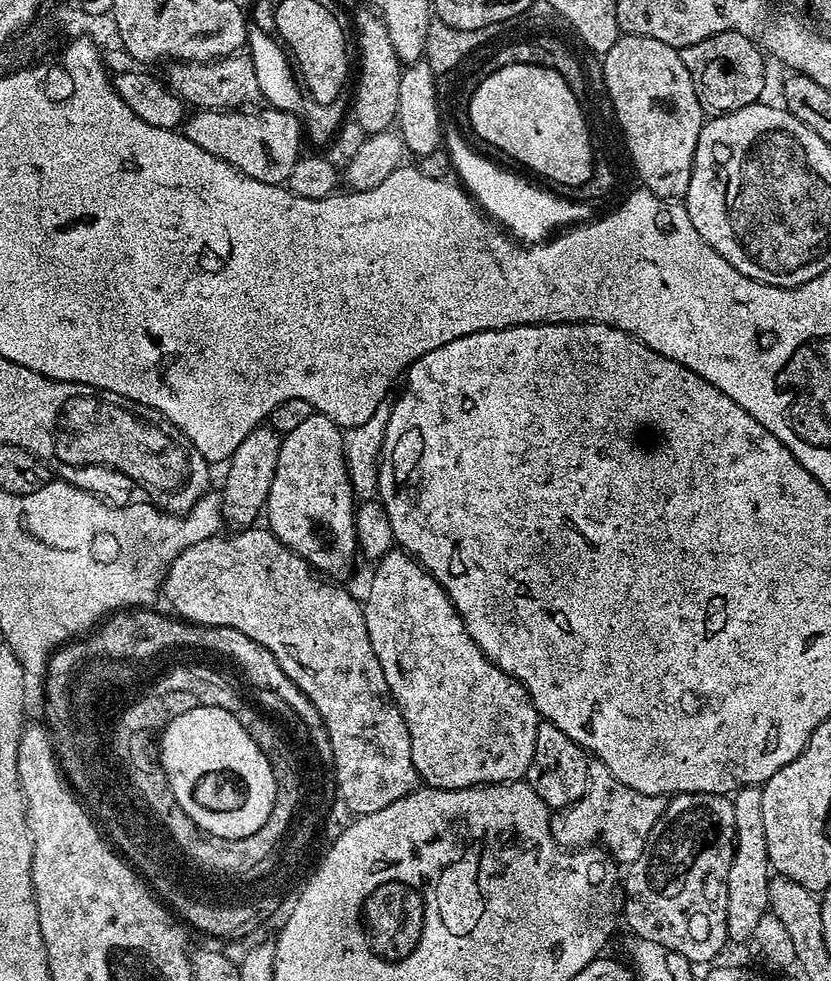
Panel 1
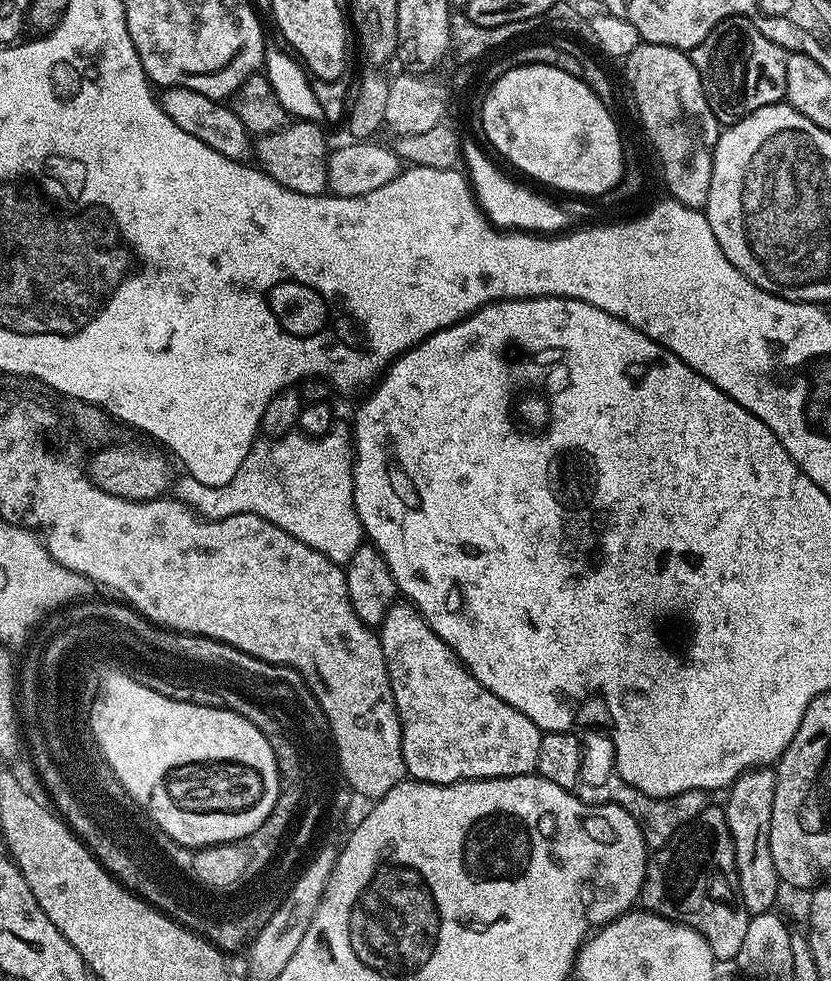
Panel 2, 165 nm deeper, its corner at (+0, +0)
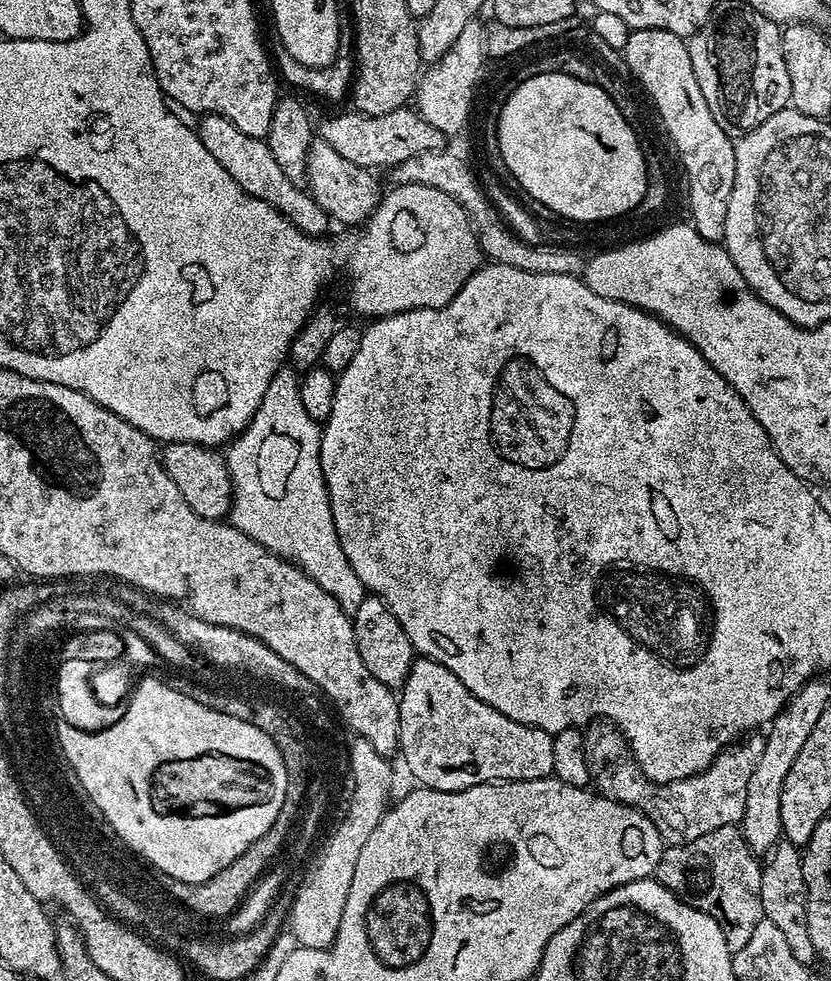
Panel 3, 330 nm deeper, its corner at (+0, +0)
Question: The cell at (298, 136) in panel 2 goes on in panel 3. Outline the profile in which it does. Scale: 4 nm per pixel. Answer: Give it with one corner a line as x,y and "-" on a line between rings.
322,138
313,139
308,147
308,161
306,162
306,188
312,193
314,202
326,210
326,214
336,223
359,226
371,216
372,211
380,204
382,187
375,180
373,173
367,168
354,166
334,146
330,146

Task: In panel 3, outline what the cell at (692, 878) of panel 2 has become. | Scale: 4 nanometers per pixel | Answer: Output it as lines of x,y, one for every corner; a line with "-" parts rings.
737,825
718,826
718,830
710,830
710,834
702,834
702,838
694,838
694,842
665,847
664,853
660,855
654,876
679,900
702,910
702,914
710,914
710,918
717,920
722,926
726,946
732,953
746,946
746,941
754,934
754,926
758,926
758,922
764,919
762,864
750,850
746,838
740,833

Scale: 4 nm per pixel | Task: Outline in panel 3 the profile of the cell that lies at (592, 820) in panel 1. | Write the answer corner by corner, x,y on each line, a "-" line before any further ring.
592,722
587,726
589,728
585,727
583,733
589,746
620,744
617,748
604,748
597,756
595,753
591,757
591,783
595,791
619,804
636,808
643,816
650,818
665,845
694,842
694,838
702,838
702,834
710,834
710,830
718,830
718,826
739,825
746,810
746,786
750,786
750,774
754,774
754,766
758,766
758,758
762,758
763,735
752,734
729,744
717,754
709,768
690,778
655,784
640,772
624,735
615,724

